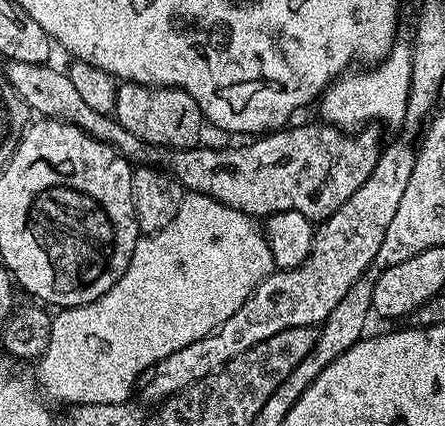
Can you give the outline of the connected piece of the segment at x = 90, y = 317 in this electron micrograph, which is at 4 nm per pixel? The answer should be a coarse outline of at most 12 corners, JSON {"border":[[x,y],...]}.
{"border":[[188,193],[95,302],[52,317],[49,397],[128,401],[276,269]]}

